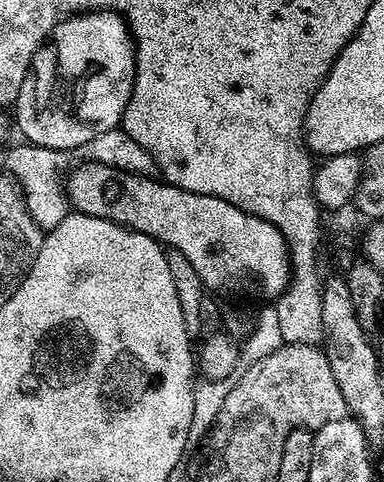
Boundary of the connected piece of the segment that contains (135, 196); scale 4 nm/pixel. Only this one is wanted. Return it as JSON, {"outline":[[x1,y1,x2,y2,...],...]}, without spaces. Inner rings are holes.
{"outline":[[86,161,79,169,71,168,65,178,64,188,71,210,123,225,126,229,148,235,167,250,175,249,187,261,185,264,189,272,193,276,195,273,199,277,195,278,207,290,223,289,226,293,242,293,250,285,251,273,270,299,276,299,290,284,290,249,286,246,284,235,280,235,272,223,245,213,230,201,216,199,212,195,200,195,193,189,167,185,161,179,143,177,140,173,123,173,113,165,100,165,96,161]]}

